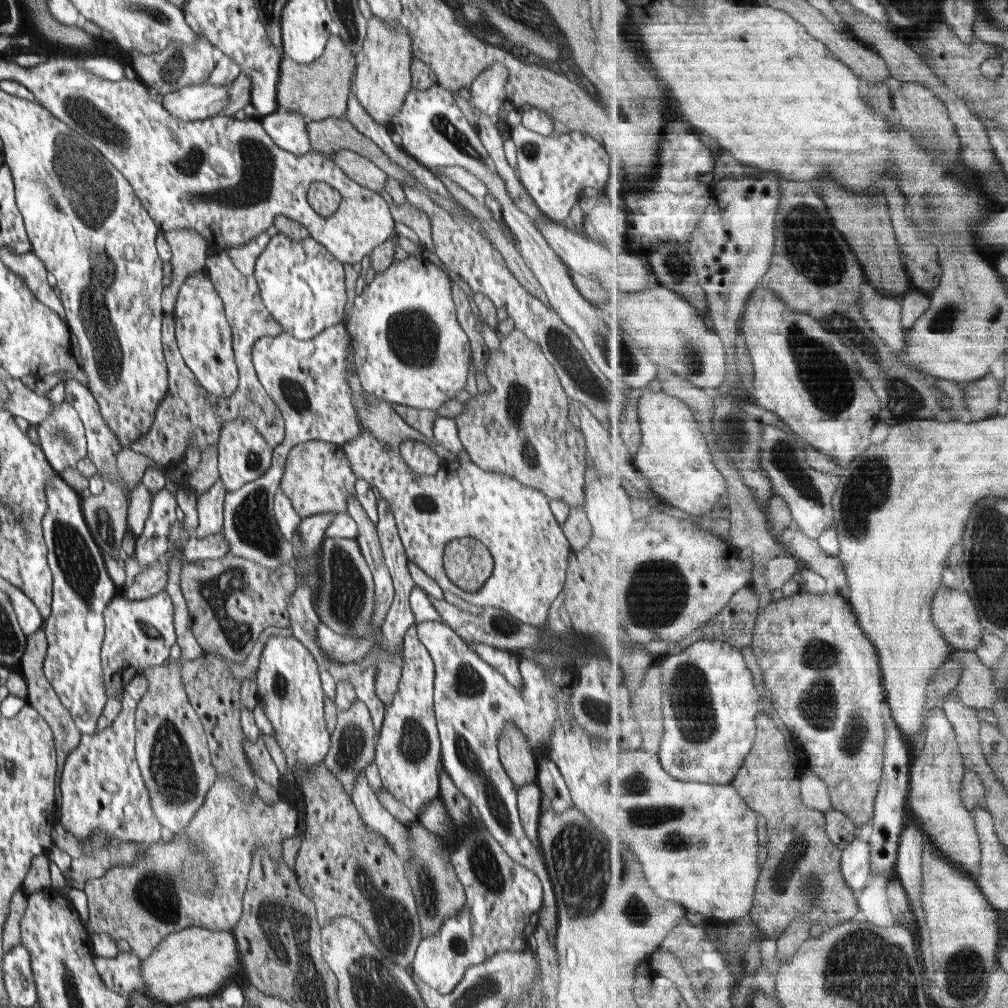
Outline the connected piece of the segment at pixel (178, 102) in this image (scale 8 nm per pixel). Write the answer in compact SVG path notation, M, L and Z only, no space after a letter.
M205 81L202 84L192 84L182 87L160 97L162 106L183 122L195 122L220 115L228 103L230 84L212 86Z

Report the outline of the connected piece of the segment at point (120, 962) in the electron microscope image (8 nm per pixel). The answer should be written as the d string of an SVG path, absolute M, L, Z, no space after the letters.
M119 952L112 958L93 956L96 971L108 989L126 998L129 992L141 990L144 986L144 977L140 973L142 959L134 952Z

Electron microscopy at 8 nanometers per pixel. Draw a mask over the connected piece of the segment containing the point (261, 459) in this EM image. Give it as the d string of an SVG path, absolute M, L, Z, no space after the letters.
M246 418L224 422L217 446L219 477L222 479L227 491L234 492L244 484L259 479L271 466L273 448L268 446L260 432L256 430L256 426Z

